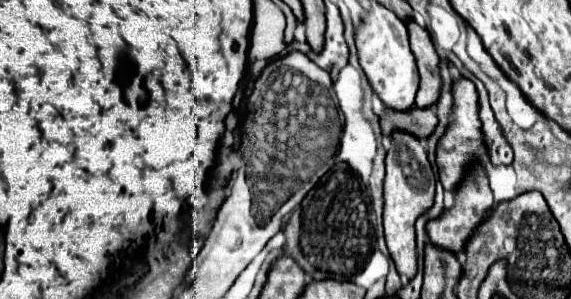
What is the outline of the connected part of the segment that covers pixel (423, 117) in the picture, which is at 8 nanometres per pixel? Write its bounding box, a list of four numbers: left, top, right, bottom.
[381,107,437,137]

